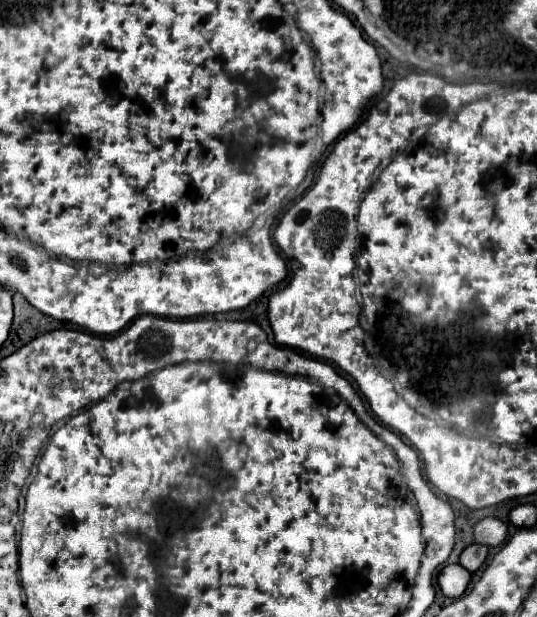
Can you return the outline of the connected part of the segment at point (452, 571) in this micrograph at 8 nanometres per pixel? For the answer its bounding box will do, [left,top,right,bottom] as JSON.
[439,564,469,598]

